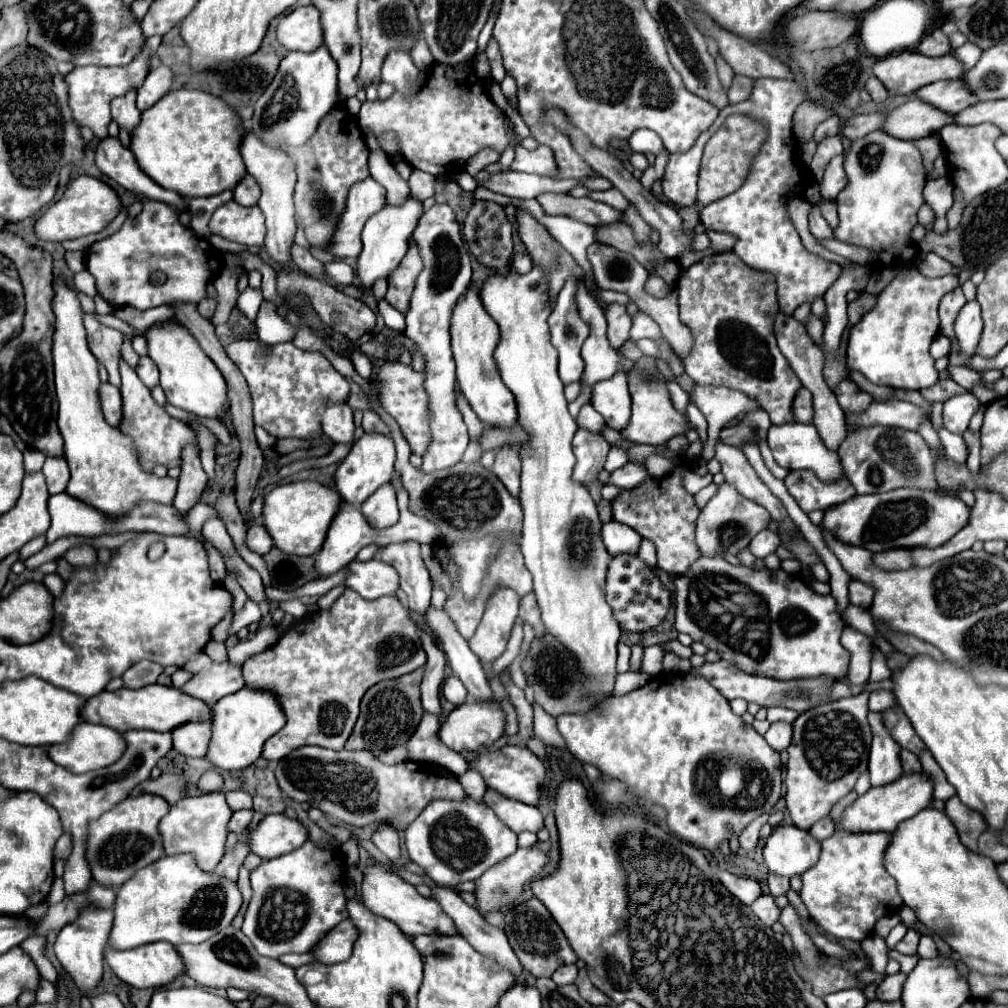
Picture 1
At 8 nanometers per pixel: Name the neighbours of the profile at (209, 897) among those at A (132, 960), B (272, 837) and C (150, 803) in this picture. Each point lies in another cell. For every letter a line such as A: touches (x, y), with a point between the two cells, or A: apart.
A: touches (141, 945)
B: apart
C: touches (137, 871)

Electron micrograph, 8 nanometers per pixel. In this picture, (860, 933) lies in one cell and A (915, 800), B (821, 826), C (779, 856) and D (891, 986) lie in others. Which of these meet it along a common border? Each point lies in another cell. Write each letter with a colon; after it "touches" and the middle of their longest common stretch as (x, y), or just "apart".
A: touches (864, 832)
B: touches (829, 836)
C: touches (816, 861)
D: apart

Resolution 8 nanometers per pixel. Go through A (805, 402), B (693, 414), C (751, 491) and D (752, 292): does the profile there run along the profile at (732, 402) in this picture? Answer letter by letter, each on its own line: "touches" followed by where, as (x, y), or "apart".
A: apart
B: touches (704, 418)
C: touches (714, 448)
D: touches (733, 389)

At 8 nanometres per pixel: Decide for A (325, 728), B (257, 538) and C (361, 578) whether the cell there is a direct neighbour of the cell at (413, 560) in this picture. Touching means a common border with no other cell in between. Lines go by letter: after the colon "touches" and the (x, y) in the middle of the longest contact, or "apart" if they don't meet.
A: touches (409, 609)
B: apart
C: touches (393, 567)

